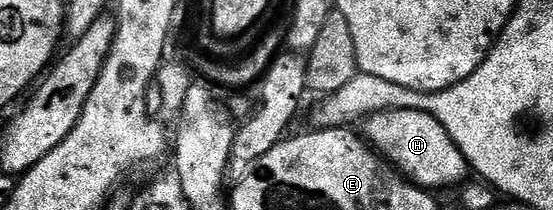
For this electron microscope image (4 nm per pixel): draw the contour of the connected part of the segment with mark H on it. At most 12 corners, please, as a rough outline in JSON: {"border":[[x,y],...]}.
{"border":[[425,110],[380,111],[363,137],[405,178],[437,192],[470,167]]}

